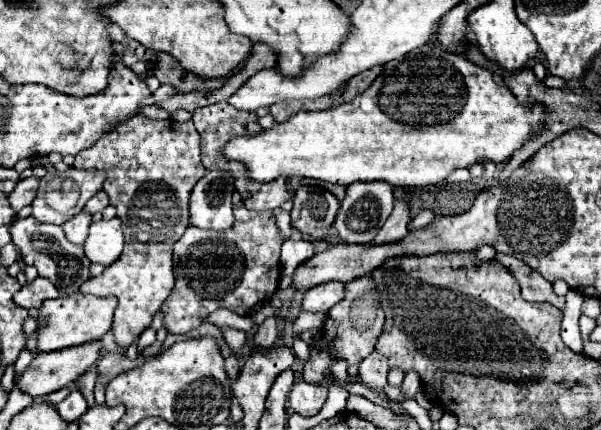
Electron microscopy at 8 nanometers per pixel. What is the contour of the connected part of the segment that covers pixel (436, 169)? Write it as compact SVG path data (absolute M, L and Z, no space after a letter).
M430 42L426 46L422 46L420 50L412 50L410 54L406 54L404 58L398 58L398 60L392 60L388 64L384 64L380 76L372 82L372 86L358 94L352 102L348 104L340 104L336 108L330 108L330 110L322 110L322 112L306 112L306 110L300 110L298 114L290 116L286 122L282 124L274 124L270 130L262 130L260 134L256 136L238 136L238 138L232 138L222 150L220 154L228 160L238 160L246 166L246 176L250 180L256 180L256 182L274 182L276 178L312 178L312 180L322 180L322 182L328 182L328 184L338 184L338 186L350 186L352 182L372 182L372 180L386 180L390 184L394 184L396 188L424 188L424 186L434 186L434 184L440 184L452 170L456 168L468 168L470 164L476 164L476 162L484 162L484 160L492 160L494 164L504 164L506 160L510 160L512 152L518 150L524 140L530 138L530 132L538 130L544 126L544 118L546 118L546 112L540 104L536 106L530 106L530 108L524 108L518 104L516 96L504 86L500 84L498 80L494 80L494 76L490 74L490 70L486 68L480 68L476 64L472 64L468 58L460 56L460 54L454 54L454 52L448 52L448 50L442 50L436 42Z

